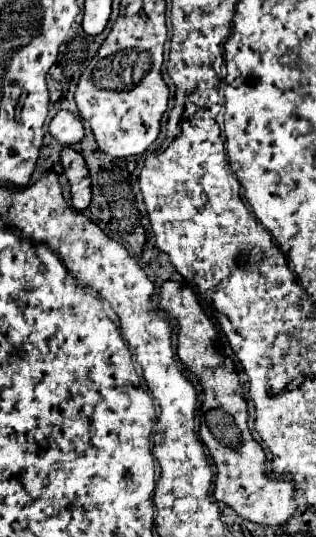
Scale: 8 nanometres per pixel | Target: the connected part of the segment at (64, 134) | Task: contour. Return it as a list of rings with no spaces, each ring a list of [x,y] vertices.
[[[60,111],[50,121],[48,131],[54,139],[58,139],[64,145],[76,145],[84,137],[84,127],[78,117],[74,117],[70,111]]]

